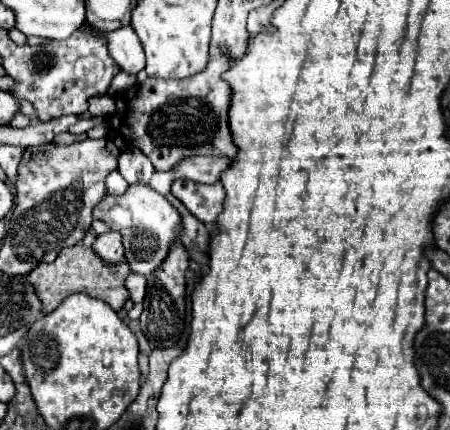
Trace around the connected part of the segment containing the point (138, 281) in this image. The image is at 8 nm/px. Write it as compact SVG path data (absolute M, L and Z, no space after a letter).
M130 274L130 276L126 278L124 286L126 286L126 290L130 292L130 300L132 300L134 304L138 304L138 302L144 300L144 294L146 294L146 278L144 278L144 276L140 276L140 274Z

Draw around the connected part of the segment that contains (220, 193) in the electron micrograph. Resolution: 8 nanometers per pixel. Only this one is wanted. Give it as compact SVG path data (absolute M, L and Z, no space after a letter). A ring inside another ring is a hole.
M178 180L172 184L172 194L204 224L214 224L224 204L224 188L220 182L216 184L196 184Z

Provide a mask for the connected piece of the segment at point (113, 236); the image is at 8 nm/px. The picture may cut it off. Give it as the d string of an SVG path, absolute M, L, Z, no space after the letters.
M106 232L96 236L92 250L104 260L104 264L112 266L124 260L124 248L122 248L122 238L118 232Z

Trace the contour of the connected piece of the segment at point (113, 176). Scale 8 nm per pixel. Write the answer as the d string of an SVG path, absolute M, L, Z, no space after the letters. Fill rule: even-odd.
M114 170L114 172L110 172L106 176L106 192L110 192L110 194L122 194L126 188L128 188L128 182L120 176L118 170Z

